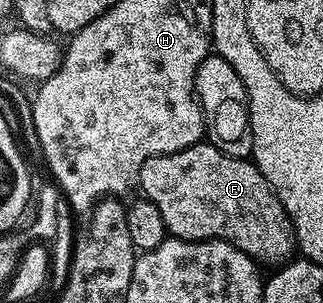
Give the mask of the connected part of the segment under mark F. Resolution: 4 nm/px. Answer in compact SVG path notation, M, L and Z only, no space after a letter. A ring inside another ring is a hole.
M208 140L195 142L190 148L179 150L173 154L163 154L162 156L154 156L150 160L146 160L146 164L140 166L138 186L144 189L141 190L143 197L150 199L158 207L158 212L162 212L162 220L166 220L166 228L171 237L190 240L191 242L205 242L211 238L217 238L220 242L229 242L234 248L238 248L251 256L253 262L263 264L265 267L268 265L268 268L279 268L283 266L285 262L289 261L297 253L296 234L292 230L292 221L288 219L288 214L282 208L278 196L272 191L270 184L266 180L266 176L262 176L262 172L256 166L255 162L248 158L231 158L230 155L224 154Z

